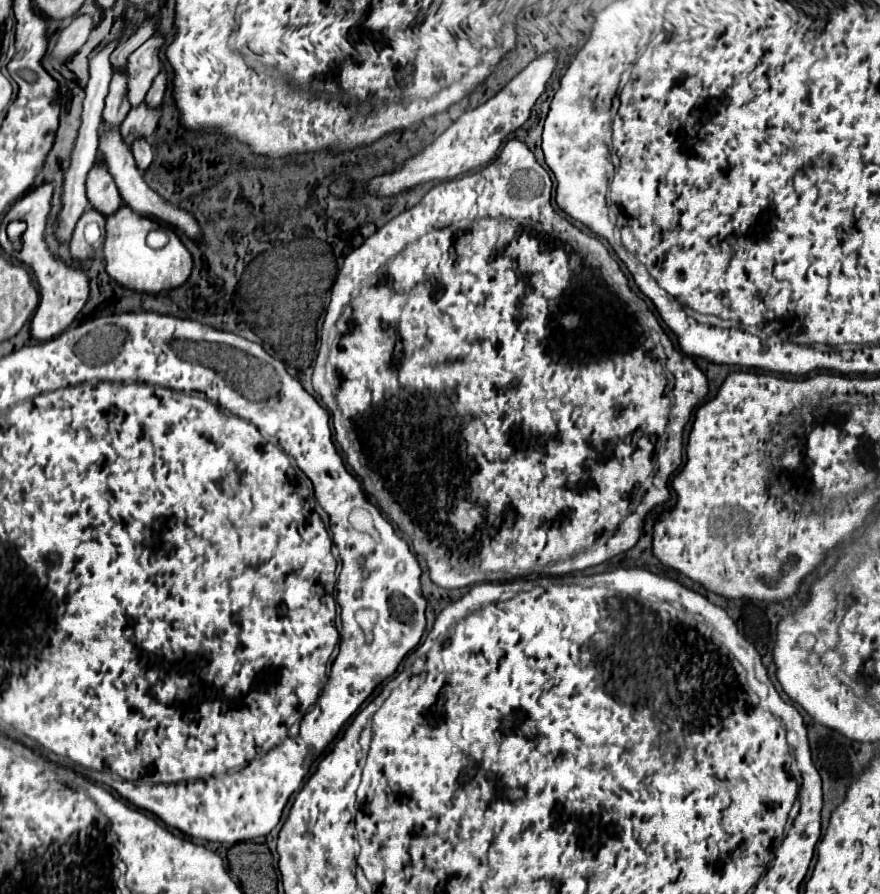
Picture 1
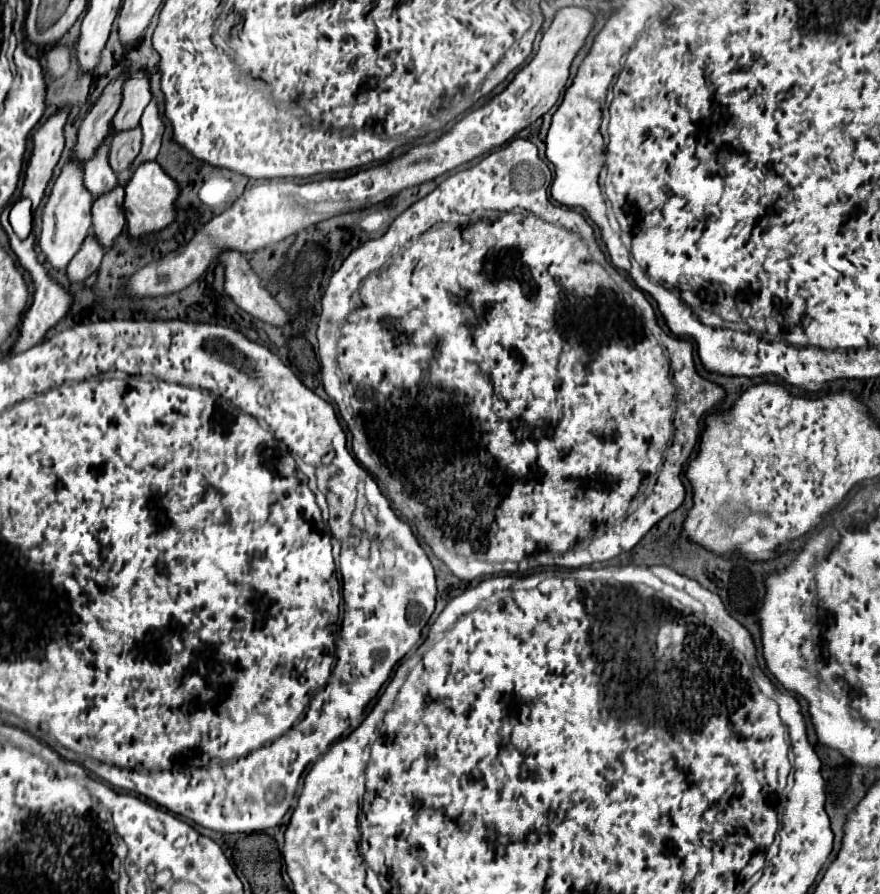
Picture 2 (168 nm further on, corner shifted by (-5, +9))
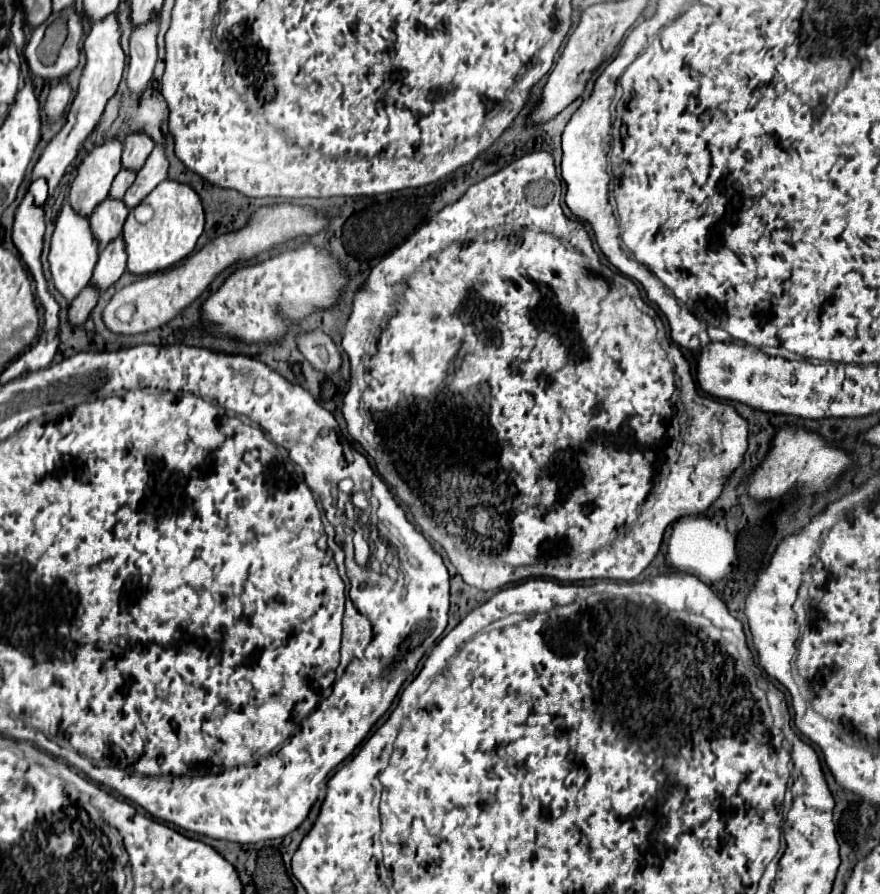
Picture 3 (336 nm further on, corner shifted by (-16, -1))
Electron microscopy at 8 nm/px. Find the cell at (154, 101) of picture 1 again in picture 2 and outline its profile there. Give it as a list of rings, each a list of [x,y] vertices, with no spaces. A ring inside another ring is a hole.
[[[151,99],[151,103],[145,107],[143,117],[141,117],[141,129],[143,129],[143,149],[141,155],[135,159],[133,169],[143,163],[143,161],[151,161],[157,157],[159,147],[161,147],[161,135],[163,135],[163,121],[159,115],[159,107],[157,107],[157,99]]]

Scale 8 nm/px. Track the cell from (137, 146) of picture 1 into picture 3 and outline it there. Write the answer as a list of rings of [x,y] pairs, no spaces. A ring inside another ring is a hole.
[[[164,179],[140,207],[128,213],[124,223],[124,251],[128,255],[128,271],[132,275],[148,275],[166,271],[184,261],[196,247],[204,231],[204,209],[198,193],[184,183]]]

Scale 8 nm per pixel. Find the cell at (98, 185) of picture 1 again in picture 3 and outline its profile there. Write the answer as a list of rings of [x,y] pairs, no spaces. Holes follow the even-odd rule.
[[[116,239],[114,243],[110,243],[110,247],[104,247],[100,251],[100,259],[96,263],[90,285],[102,293],[102,291],[110,289],[122,277],[124,271],[126,271],[124,241]]]

